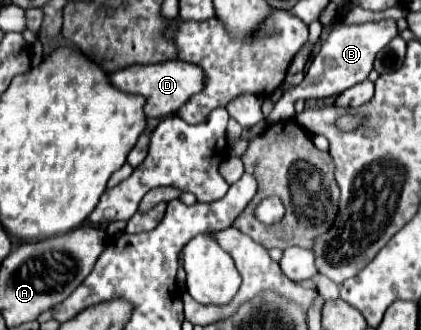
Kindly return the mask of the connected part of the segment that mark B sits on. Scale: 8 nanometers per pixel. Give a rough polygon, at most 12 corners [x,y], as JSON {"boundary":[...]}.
{"boundary":[[395,20],[333,24],[303,82],[267,124],[291,120],[299,98],[337,96],[367,80]]}

